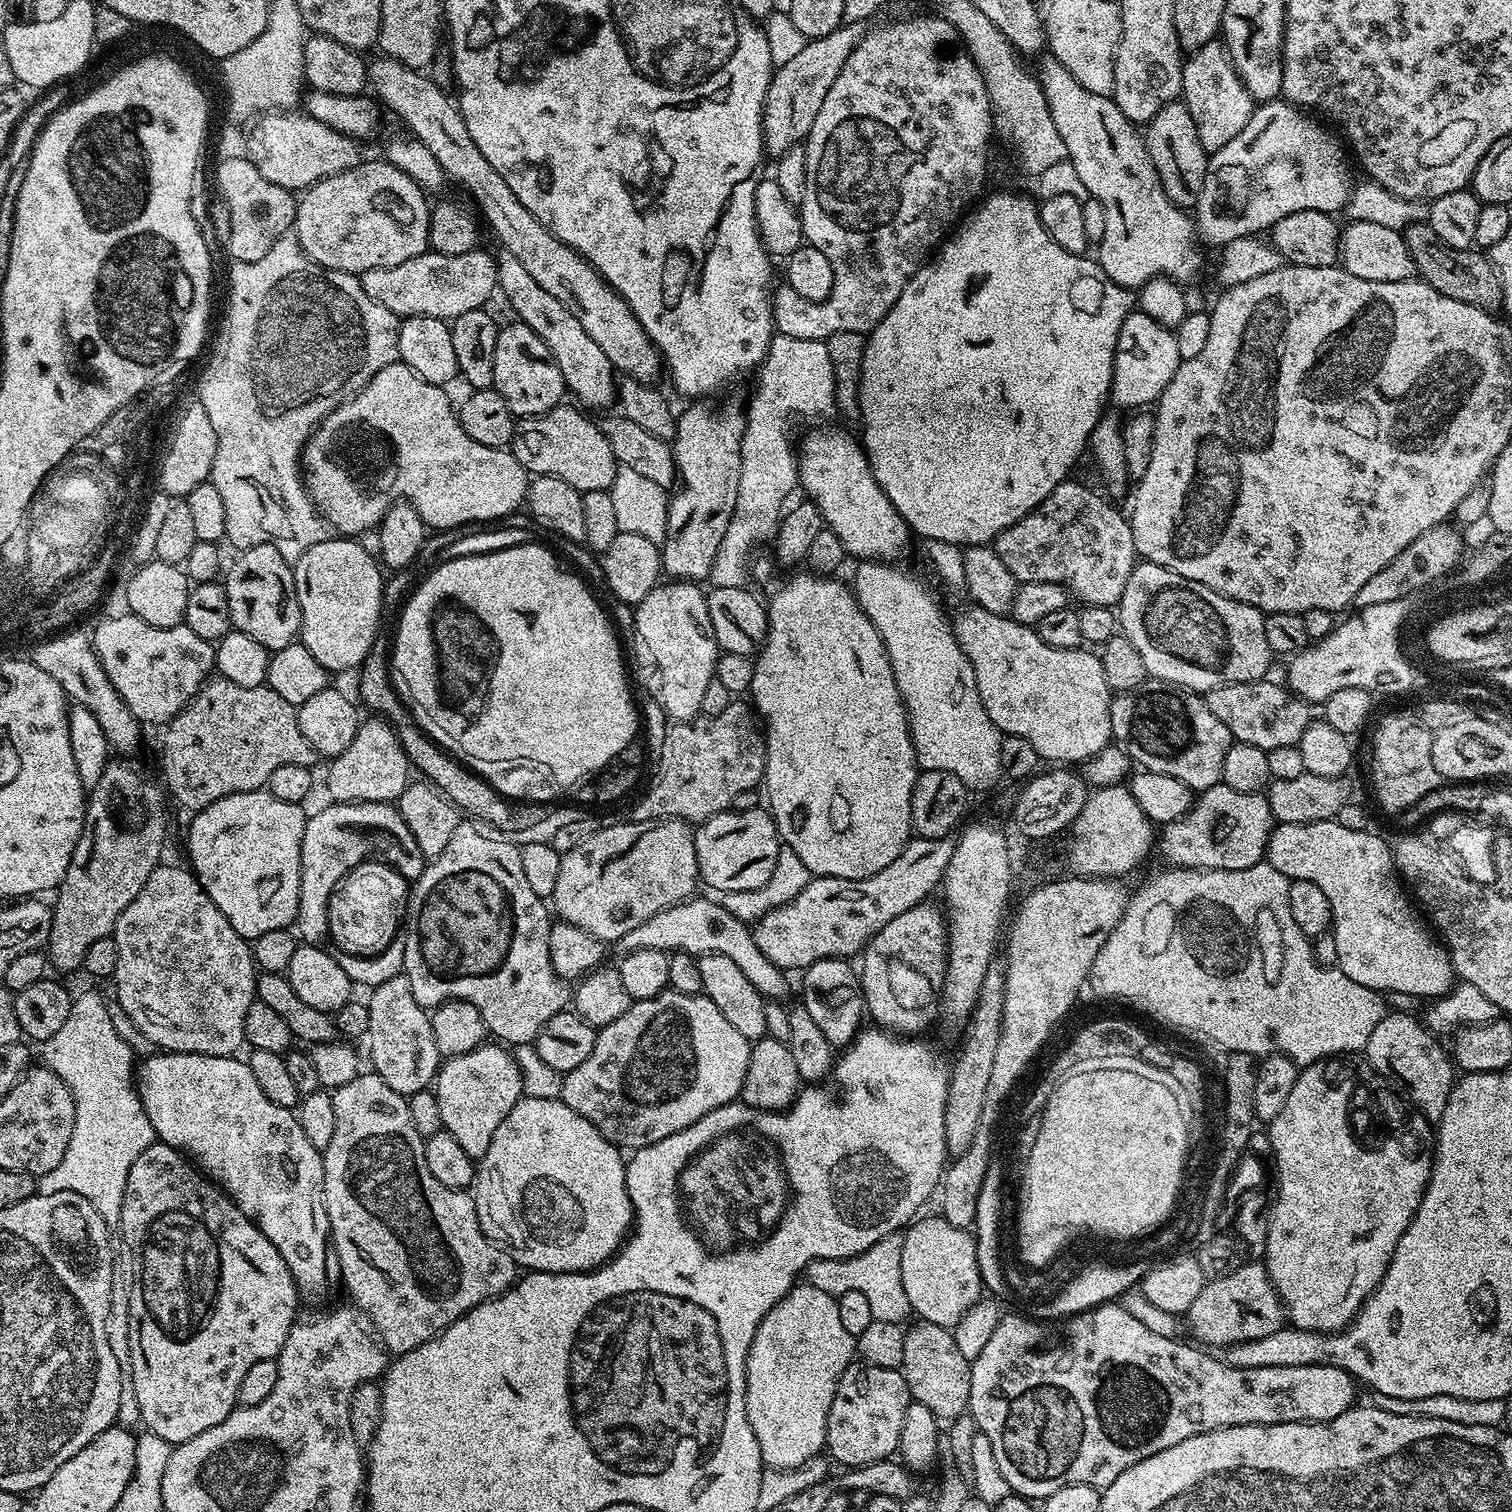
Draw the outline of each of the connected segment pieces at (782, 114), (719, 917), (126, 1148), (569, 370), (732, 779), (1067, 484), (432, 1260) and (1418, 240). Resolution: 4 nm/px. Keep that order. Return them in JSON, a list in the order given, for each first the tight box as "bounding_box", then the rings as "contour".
[{"bounding_box":[764,23,863,158],"contour":[[[844,23],[822,38],[807,41],[790,62],[773,71],[764,103],[764,150],[769,157],[779,158],[807,137],[814,118],[818,118],[818,110],[822,110],[822,102],[826,102],[830,86],[834,86],[834,78],[838,78],[863,33],[863,25]]]},{"bounding_box":[618,898,788,1002],"contour":[[[689,898],[681,904],[663,908],[654,918],[646,918],[638,930],[630,930],[630,934],[622,934],[618,941],[621,953],[634,950],[662,950],[669,954],[673,952],[689,952],[697,958],[710,954],[729,956],[742,969],[742,974],[754,982],[754,990],[762,994],[765,1001],[784,1002],[788,996],[788,980],[785,969],[779,968],[758,950],[758,942],[754,942],[752,928],[740,920],[730,910],[722,907],[719,899],[696,900]]]},{"bounding_box":[38,992,156,1226],"contour":[[[84,992],[81,996],[77,995],[72,1002],[70,1018],[66,1018],[66,1023],[58,1029],[58,1034],[54,1034],[49,1040],[43,1041],[43,1063],[51,1072],[58,1074],[58,1078],[62,1078],[62,1082],[66,1082],[66,1086],[74,1098],[74,1110],[76,1113],[74,1114],[74,1134],[70,1134],[70,1146],[66,1146],[66,1154],[62,1154],[62,1162],[58,1162],[58,1166],[54,1166],[54,1170],[50,1170],[44,1176],[39,1177],[38,1188],[43,1194],[54,1194],[55,1192],[73,1192],[74,1194],[78,1194],[92,1203],[94,1210],[100,1212],[100,1217],[104,1220],[105,1224],[116,1226],[120,1222],[120,1207],[124,1201],[126,1178],[130,1174],[130,1166],[134,1162],[134,1158],[138,1158],[138,1154],[142,1154],[142,1150],[146,1150],[154,1143],[156,1140],[156,1132],[150,1126],[150,1118],[144,1113],[144,1103],[141,1102],[137,1089],[134,1087],[134,1064],[132,1068],[132,1059],[134,1059],[133,1050],[115,1032],[114,1025],[106,1010],[105,1001],[105,997],[100,997],[96,992]]]},{"bounding_box":[495,250,618,409],"contour":[[[504,250],[495,259],[499,291],[501,293],[504,291],[509,306],[516,311],[515,319],[519,323],[530,326],[530,330],[534,330],[534,334],[538,334],[542,342],[546,342],[558,370],[562,370],[565,389],[571,395],[573,392],[585,409],[611,409],[608,407],[611,404],[613,407],[618,396],[618,373],[613,368],[610,358],[606,358],[605,352],[598,346],[598,342],[594,342],[594,338],[586,334],[582,322],[578,322],[578,318],[574,318],[574,314],[570,314],[570,310],[566,310],[566,306],[558,302],[554,294],[542,290],[542,286],[534,282],[534,277],[526,271],[522,262],[518,262],[518,258],[514,258],[514,254]]]},{"bounding_box":[640,702,768,826],"contour":[[[734,702],[726,706],[722,714],[713,716],[701,714],[694,720],[676,722],[669,727],[666,738],[658,746],[660,769],[657,770],[648,793],[640,800],[641,806],[644,807],[643,819],[671,818],[699,826],[714,814],[731,809],[734,798],[738,798],[738,794],[753,791],[763,781],[768,757],[766,736],[758,723],[757,713],[747,703],[745,704]]]},{"bounding_box":[994,478,1138,606],"contour":[[[1069,478],[1054,486],[1052,493],[1035,510],[1026,514],[1026,518],[1014,522],[1014,526],[996,536],[994,547],[998,558],[1002,558],[1003,564],[1020,584],[1063,584],[1075,599],[1077,596],[1084,604],[1098,606],[1119,605],[1122,590],[1126,590],[1126,582],[1130,582],[1130,574],[1138,563],[1129,517],[1125,513],[1123,516],[1110,501],[1103,500],[1094,489],[1079,484],[1076,478]]]},{"bounding_box":[322,1070,518,1354],"contour":[[[368,1070],[346,1082],[346,1086],[335,1088],[331,1097],[334,1102],[334,1138],[330,1138],[330,1146],[322,1149],[324,1205],[330,1222],[330,1244],[340,1263],[340,1278],[343,1287],[345,1289],[348,1287],[348,1292],[352,1295],[351,1303],[362,1313],[363,1319],[370,1325],[371,1331],[378,1337],[381,1345],[392,1354],[409,1352],[422,1346],[427,1340],[433,1340],[438,1333],[447,1330],[454,1321],[465,1316],[474,1306],[508,1291],[518,1279],[518,1265],[511,1254],[489,1240],[488,1235],[482,1230],[478,1222],[475,1199],[467,1191],[442,1186],[442,1182],[438,1182],[438,1178],[430,1174],[430,1166],[426,1166],[424,1153],[425,1137],[420,1136],[418,1130],[414,1130],[414,1122],[410,1122],[410,1110],[405,1096],[390,1090],[390,1086],[386,1086],[386,1082],[382,1082],[380,1076]]]},{"bounding_box":[1402,222,1502,313],"contour":[[[1426,222],[1409,224],[1402,235],[1410,256],[1416,263],[1419,279],[1438,290],[1438,294],[1446,294],[1446,298],[1454,298],[1458,302],[1466,302],[1470,306],[1485,308],[1495,313],[1502,305],[1502,282],[1498,278],[1495,266],[1483,251],[1472,248],[1451,248],[1434,234],[1434,230]]]}]

